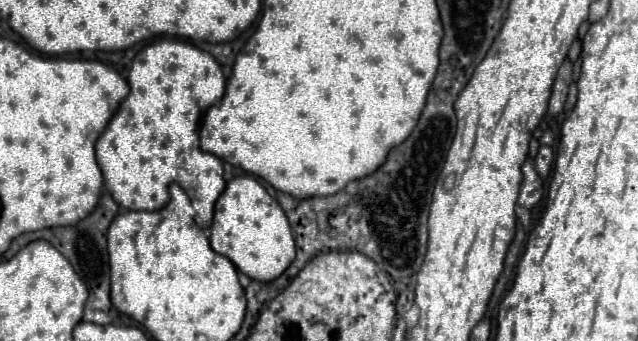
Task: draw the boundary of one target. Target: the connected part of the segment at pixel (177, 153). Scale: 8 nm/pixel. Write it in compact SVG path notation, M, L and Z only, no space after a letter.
M160 38L152 42L150 46L142 48L130 66L128 84L130 94L122 100L118 106L118 112L112 116L104 132L96 140L96 160L104 176L104 184L110 190L112 198L126 210L160 210L170 194L168 186L172 182L178 182L184 192L190 196L192 206L196 210L196 224L202 230L208 230L212 224L214 214L214 202L218 200L218 194L222 194L226 182L224 182L224 170L222 160L210 152L204 152L200 148L198 130L200 120L208 106L222 100L222 94L226 92L226 84L230 78L224 78L221 66L204 50L196 48L194 44L182 42L172 38Z

